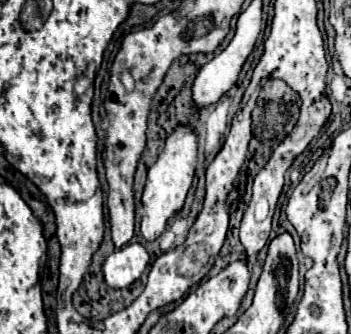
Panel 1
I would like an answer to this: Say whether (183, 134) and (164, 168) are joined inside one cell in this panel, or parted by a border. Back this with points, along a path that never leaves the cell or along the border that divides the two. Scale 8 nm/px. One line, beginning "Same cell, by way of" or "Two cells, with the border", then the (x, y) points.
Same cell, by way of (173, 166)

